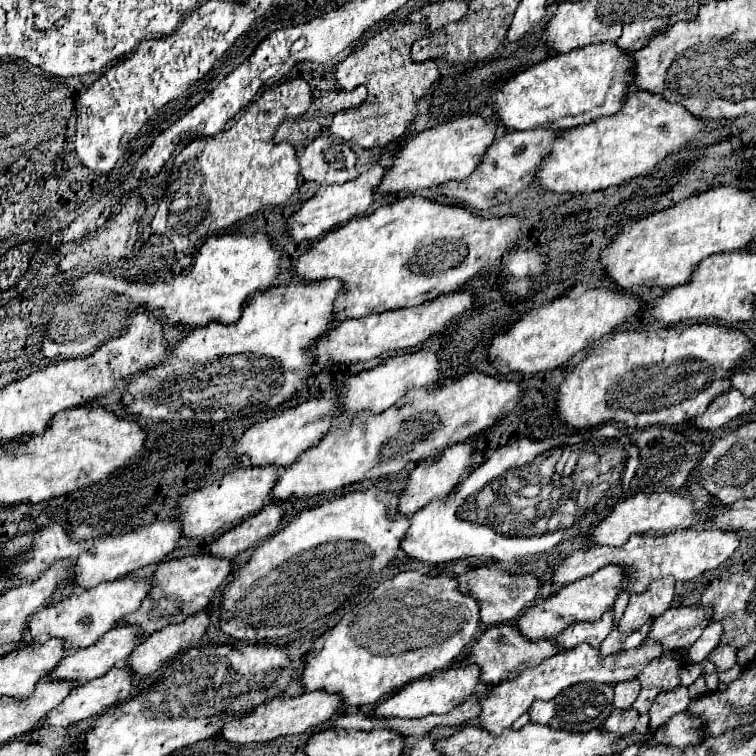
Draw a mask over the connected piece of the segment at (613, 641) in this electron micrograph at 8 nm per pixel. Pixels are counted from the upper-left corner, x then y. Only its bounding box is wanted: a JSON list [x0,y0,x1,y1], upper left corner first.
[601,619,653,655]

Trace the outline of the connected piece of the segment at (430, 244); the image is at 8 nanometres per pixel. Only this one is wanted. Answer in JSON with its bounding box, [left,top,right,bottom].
[293,195,519,321]

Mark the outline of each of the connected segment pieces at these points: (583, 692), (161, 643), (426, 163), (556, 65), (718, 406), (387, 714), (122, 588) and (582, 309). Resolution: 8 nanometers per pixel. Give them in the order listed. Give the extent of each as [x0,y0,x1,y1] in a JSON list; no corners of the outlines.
[[529,683,613,731],[127,611,209,675],[375,115,501,195],[489,43,633,133],[693,391,755,431],[369,665,481,719],[29,577,151,651],[487,289,639,375]]

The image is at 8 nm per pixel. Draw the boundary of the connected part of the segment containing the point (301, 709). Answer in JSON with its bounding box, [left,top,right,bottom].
[221,691,343,745]

